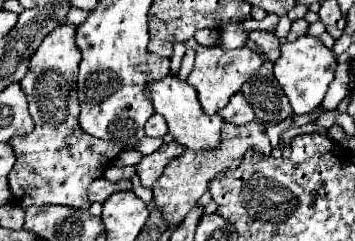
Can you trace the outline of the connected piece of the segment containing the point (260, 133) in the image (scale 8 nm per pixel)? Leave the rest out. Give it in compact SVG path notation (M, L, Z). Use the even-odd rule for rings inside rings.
M224 121L222 127L222 137L220 137L220 147L216 151L192 151L186 149L182 155L172 159L168 167L164 169L162 177L156 181L152 187L154 191L154 203L162 209L164 219L168 225L176 225L184 219L184 215L196 205L196 201L208 191L208 181L216 177L224 169L236 169L246 155L246 151L260 151L262 155L270 155L270 141L266 135L266 125L260 121L252 121L246 125L232 125Z

